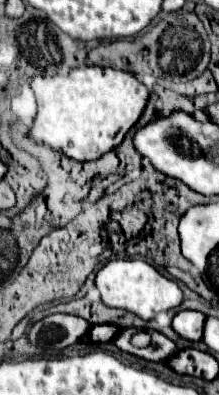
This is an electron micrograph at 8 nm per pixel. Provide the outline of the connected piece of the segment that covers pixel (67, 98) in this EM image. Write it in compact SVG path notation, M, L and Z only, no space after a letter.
M81 67L53 77L37 75L31 79L31 89L37 99L37 115L29 137L73 161L93 161L115 149L141 117L149 97L149 89L133 75L109 67Z

